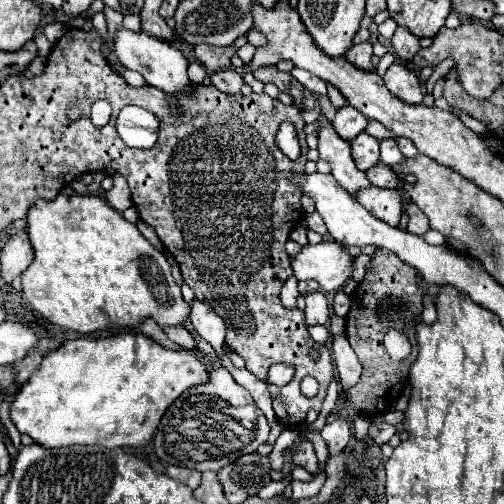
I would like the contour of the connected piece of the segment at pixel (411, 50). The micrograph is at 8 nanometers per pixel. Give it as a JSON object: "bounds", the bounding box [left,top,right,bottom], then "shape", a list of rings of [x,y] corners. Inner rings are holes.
{"bounds":[393,28,419,62],"shape":[[[397,28],[393,38],[393,48],[395,48],[395,54],[403,60],[403,62],[409,62],[417,52],[419,52],[419,38],[413,38],[413,34],[407,30],[407,28]]]}

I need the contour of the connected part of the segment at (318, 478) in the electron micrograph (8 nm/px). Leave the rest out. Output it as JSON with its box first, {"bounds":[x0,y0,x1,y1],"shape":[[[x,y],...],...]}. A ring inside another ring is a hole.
{"bounds":[291,464,325,500],"shape":[[[325,464],[318,468],[315,478],[311,482],[293,482],[291,484],[291,488],[293,488],[293,500],[315,496],[321,490],[323,482],[325,482]]]}

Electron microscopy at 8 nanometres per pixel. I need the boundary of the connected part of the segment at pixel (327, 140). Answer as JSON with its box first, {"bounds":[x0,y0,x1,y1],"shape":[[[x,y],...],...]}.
{"bounds":[317,114,371,194],"shape":[[[325,114],[319,116],[317,124],[319,124],[317,126],[319,156],[321,156],[321,160],[331,164],[331,174],[335,176],[339,186],[343,186],[349,194],[355,194],[357,190],[371,186],[365,172],[361,172],[355,166],[351,152],[349,152],[349,142],[341,140],[341,136],[337,136],[337,132],[333,130],[333,126],[325,118]]]}

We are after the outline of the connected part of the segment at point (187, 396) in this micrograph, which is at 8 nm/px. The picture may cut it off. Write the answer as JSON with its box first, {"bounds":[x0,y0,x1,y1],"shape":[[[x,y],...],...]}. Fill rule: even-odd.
{"bounds":[155,366,269,472],"shape":[[[223,366],[211,370],[207,384],[189,388],[163,414],[155,432],[155,454],[173,466],[185,466],[199,472],[221,470],[247,452],[255,452],[269,438],[269,422],[255,406],[251,394],[239,386]]]}

